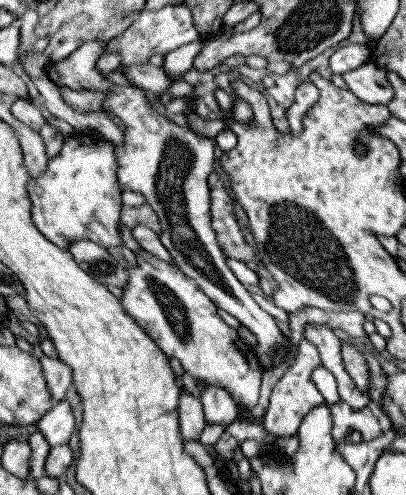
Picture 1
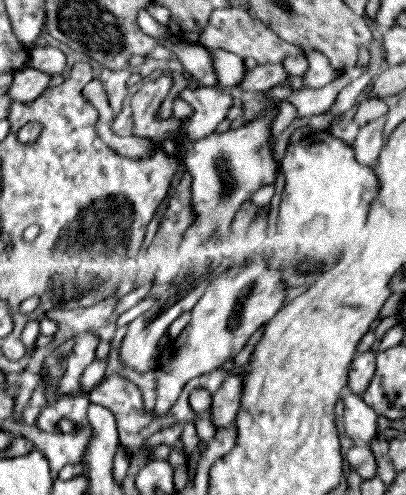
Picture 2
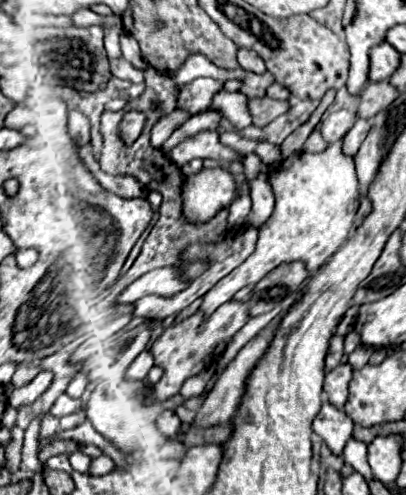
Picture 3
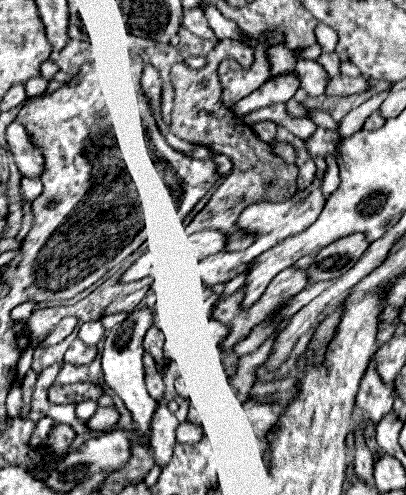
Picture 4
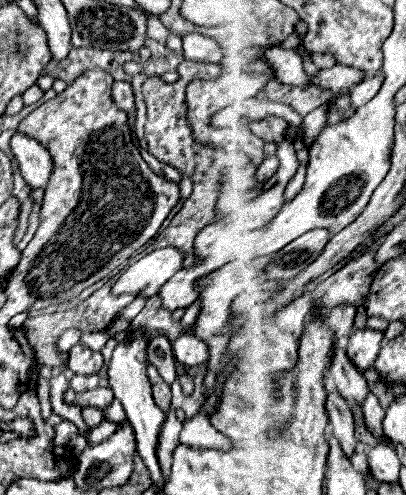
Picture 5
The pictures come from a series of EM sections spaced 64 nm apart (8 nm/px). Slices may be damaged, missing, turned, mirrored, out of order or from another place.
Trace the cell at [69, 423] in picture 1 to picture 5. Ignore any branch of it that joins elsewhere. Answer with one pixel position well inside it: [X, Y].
[349, 382]

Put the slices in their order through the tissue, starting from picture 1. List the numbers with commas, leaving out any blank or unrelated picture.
1, 2, 3, 4, 5

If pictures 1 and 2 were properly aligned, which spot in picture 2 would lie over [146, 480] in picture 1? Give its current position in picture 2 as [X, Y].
[267, 479]

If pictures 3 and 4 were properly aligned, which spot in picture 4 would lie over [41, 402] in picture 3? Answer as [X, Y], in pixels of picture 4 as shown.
[55, 348]

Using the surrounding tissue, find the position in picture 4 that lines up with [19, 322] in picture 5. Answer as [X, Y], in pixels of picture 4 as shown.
[21, 310]

